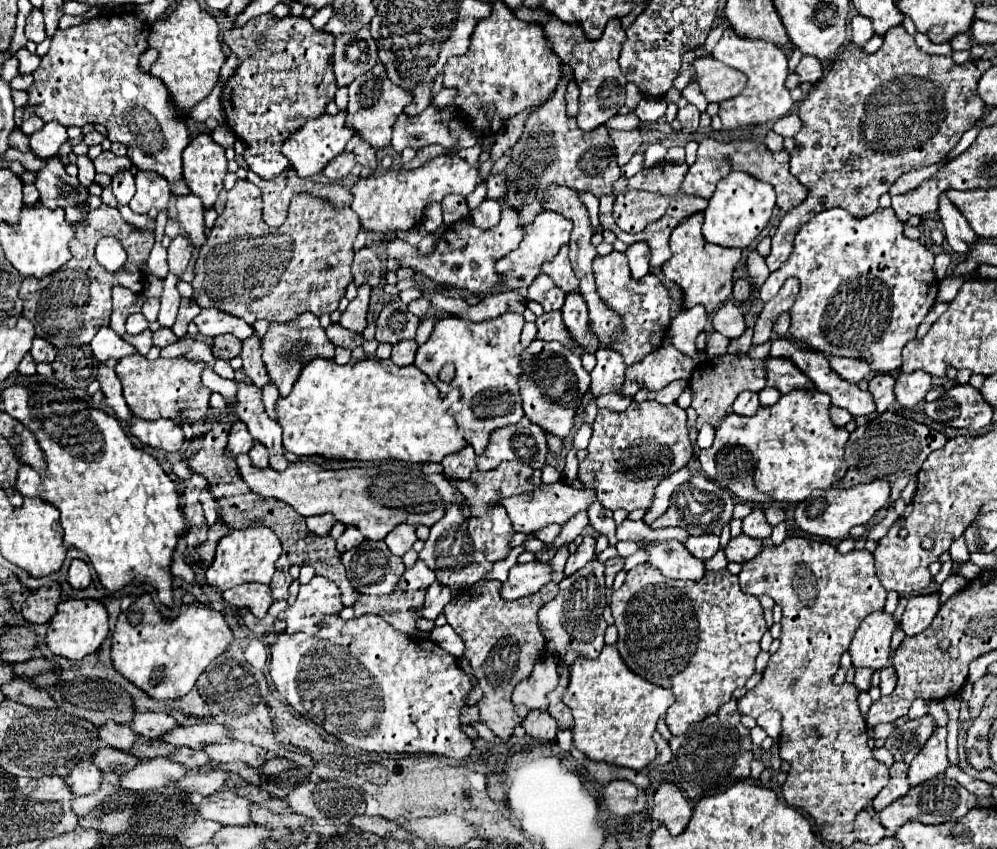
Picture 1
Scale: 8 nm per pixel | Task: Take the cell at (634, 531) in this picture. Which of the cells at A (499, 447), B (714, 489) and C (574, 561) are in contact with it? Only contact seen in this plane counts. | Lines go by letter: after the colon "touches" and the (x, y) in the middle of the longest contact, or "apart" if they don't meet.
A: apart
B: touches (671, 526)
C: apart

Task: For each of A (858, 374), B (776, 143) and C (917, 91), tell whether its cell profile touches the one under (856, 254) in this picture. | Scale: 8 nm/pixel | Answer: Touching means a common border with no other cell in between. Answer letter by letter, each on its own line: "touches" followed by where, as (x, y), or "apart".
A: touches (855, 358)
B: apart
C: touches (815, 215)

